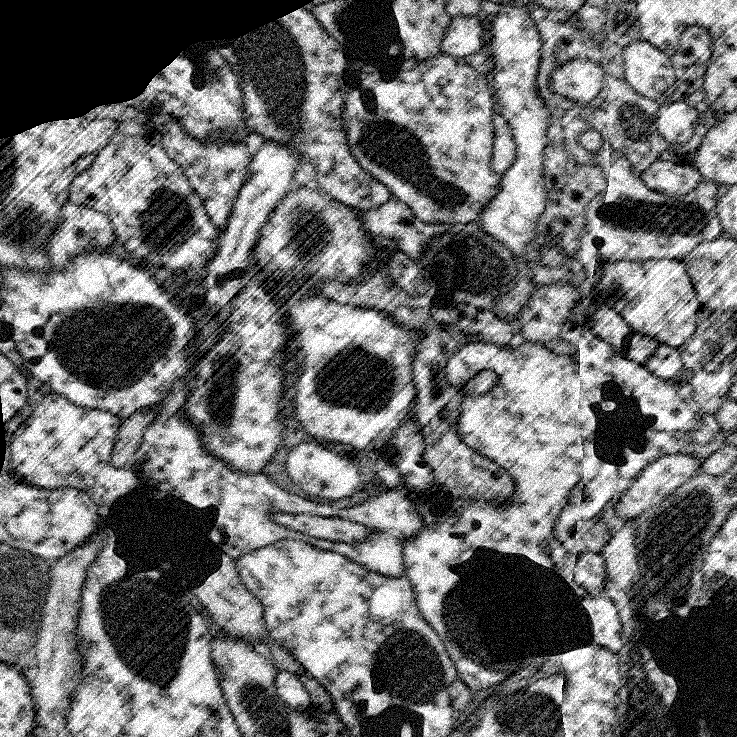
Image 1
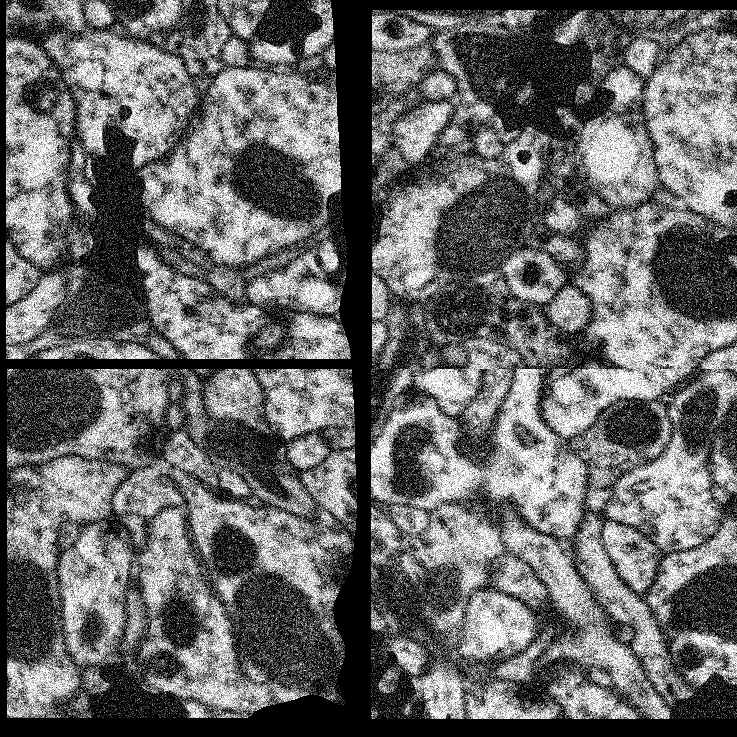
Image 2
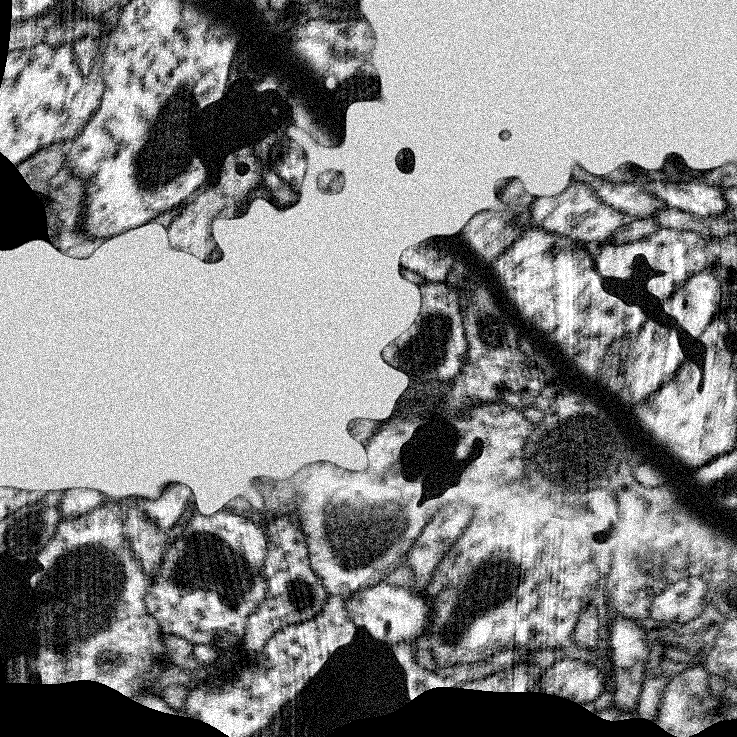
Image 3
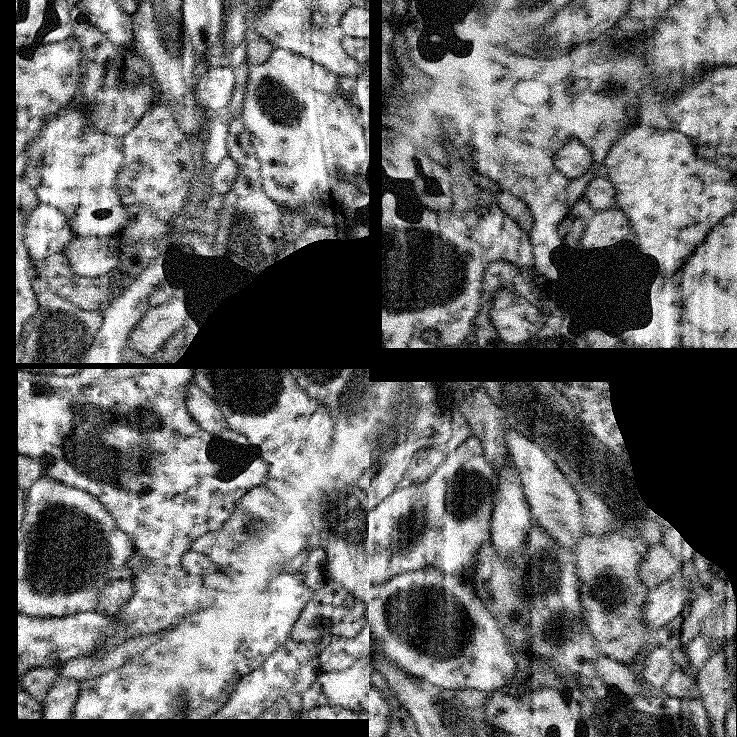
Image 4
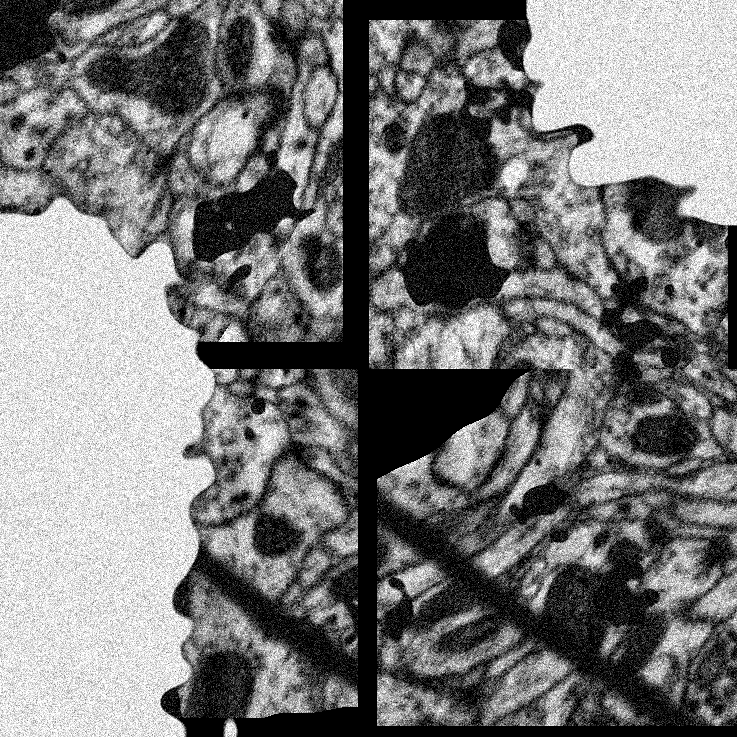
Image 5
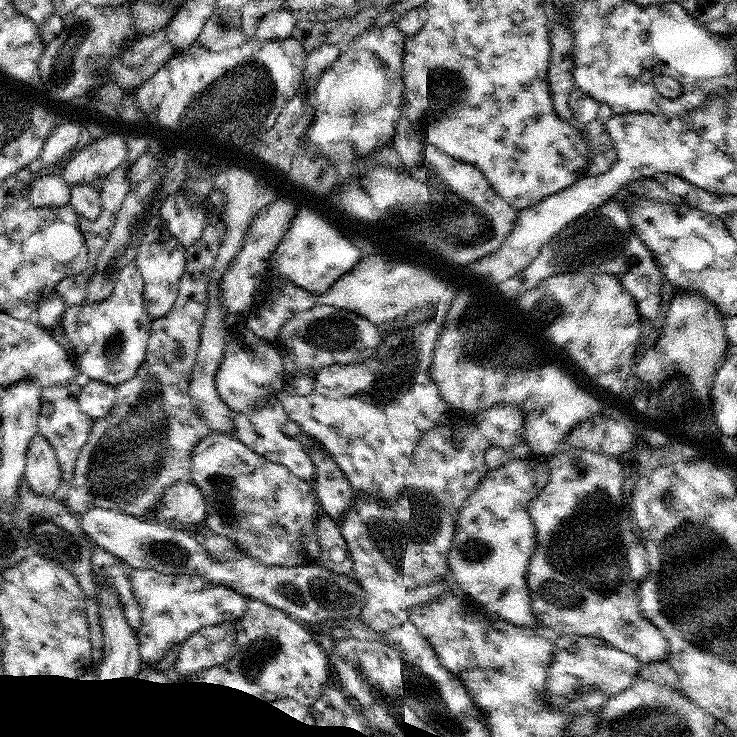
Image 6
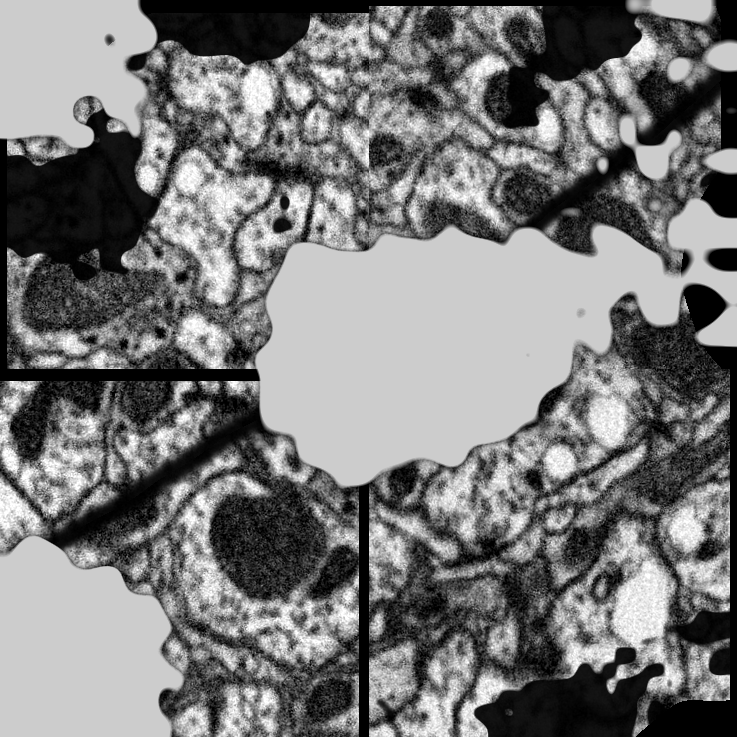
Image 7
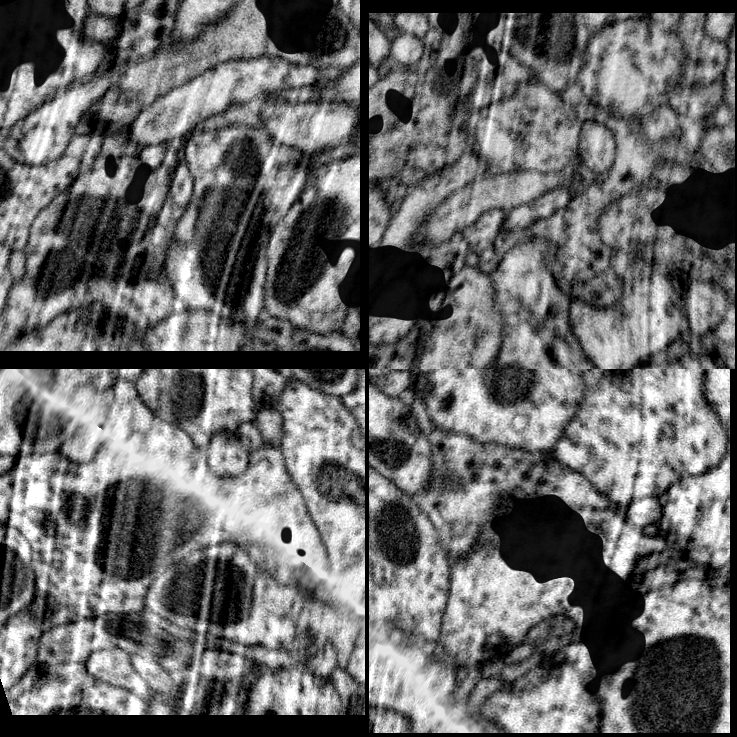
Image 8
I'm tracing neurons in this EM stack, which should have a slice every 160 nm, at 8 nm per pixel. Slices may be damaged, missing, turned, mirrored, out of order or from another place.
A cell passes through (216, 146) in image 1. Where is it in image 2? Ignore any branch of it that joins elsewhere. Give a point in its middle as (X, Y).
(94, 576)

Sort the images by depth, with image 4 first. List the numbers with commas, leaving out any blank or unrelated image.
4, 8, 5, 2, 6, 7, 3, 1

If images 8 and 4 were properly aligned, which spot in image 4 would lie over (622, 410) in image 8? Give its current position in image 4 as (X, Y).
(706, 164)

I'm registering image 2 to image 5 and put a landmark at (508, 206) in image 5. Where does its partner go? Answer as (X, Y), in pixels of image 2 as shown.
(66, 542)

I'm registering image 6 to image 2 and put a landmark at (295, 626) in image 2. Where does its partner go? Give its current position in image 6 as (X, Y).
(722, 586)

